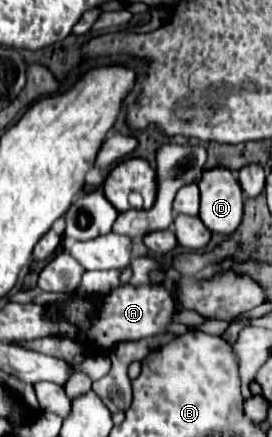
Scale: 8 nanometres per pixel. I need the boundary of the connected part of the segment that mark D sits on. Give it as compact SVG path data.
M210 169L202 173L200 187L200 219L220 235L232 235L242 223L244 195L236 173L228 169Z

